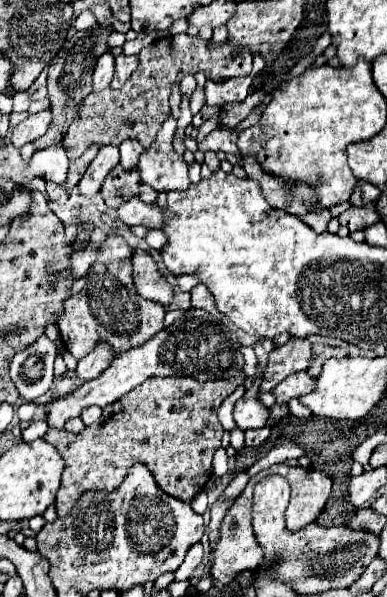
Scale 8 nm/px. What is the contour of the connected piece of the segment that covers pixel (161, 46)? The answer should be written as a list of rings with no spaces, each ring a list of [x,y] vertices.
[[[187,34],[161,38],[151,46],[145,46],[141,50],[141,62],[135,74],[131,74],[123,88],[91,92],[83,100],[83,108],[91,114],[77,114],[73,124],[69,126],[63,138],[67,156],[71,160],[79,158],[85,152],[85,148],[93,142],[119,146],[123,140],[135,138],[143,144],[143,148],[151,146],[159,126],[169,116],[169,88],[173,82],[179,82],[185,74],[195,72],[205,72],[205,76],[213,78],[215,82],[223,82],[233,76],[247,76],[251,74],[251,60],[253,56],[247,48],[233,50],[227,44],[223,44],[221,48],[209,52],[205,40],[201,40],[199,36],[191,38]]]

